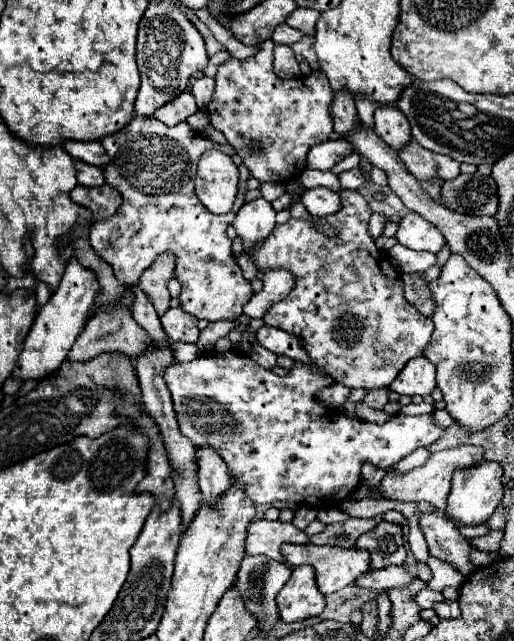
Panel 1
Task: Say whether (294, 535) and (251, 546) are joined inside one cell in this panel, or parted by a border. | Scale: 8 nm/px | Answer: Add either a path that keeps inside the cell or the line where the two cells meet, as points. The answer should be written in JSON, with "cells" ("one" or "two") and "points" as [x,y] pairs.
{"cells":"one","points":[[273,536]]}

